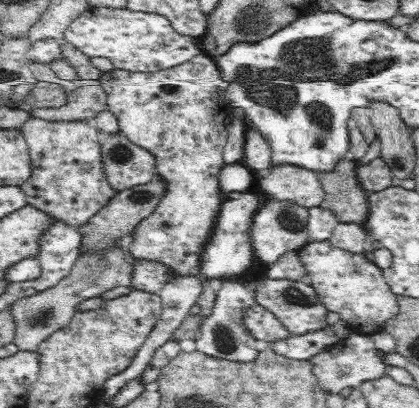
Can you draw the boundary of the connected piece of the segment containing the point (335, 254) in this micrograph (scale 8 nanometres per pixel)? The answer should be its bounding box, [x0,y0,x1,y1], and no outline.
[297,239,399,328]

